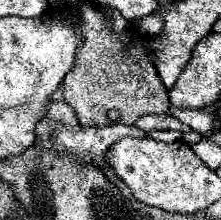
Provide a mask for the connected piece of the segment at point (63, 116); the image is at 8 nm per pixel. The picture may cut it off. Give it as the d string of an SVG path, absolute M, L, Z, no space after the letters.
M50 102L46 116L40 120L40 124L36 128L36 136L46 134L50 130L52 122L64 122L68 126L78 126L76 114L74 114L74 110L66 102Z

